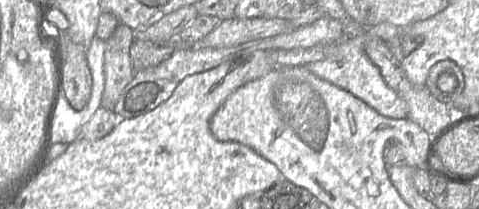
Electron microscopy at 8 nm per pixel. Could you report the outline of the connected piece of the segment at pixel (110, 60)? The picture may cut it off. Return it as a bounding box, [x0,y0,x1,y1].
[102,23,136,110]

